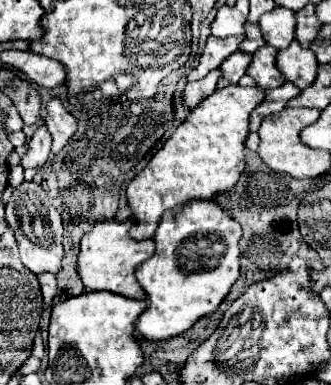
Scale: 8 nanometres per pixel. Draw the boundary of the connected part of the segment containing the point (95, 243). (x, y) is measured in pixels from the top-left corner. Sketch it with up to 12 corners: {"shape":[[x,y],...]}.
{"shape":[[97,221],[81,239],[87,291],[145,299],[135,269],[155,241],[133,241],[129,221]]}

